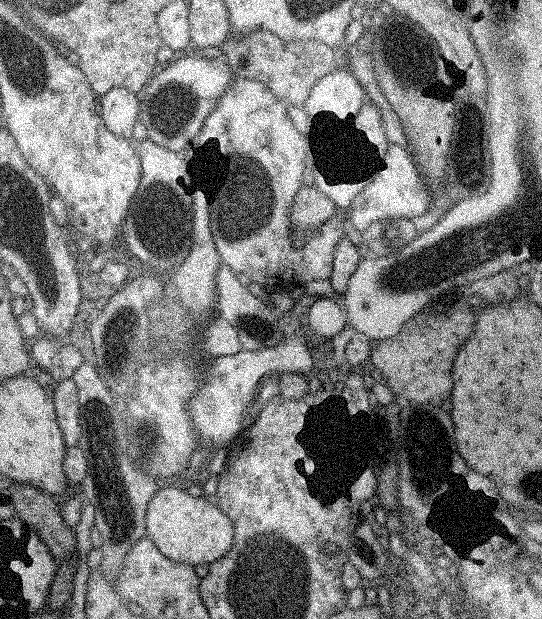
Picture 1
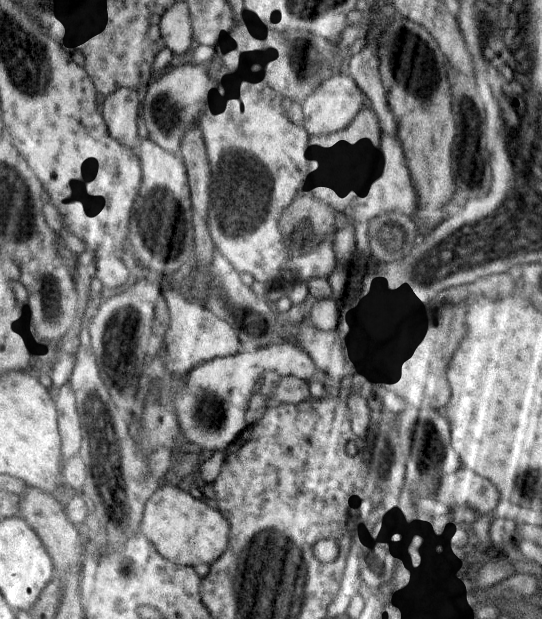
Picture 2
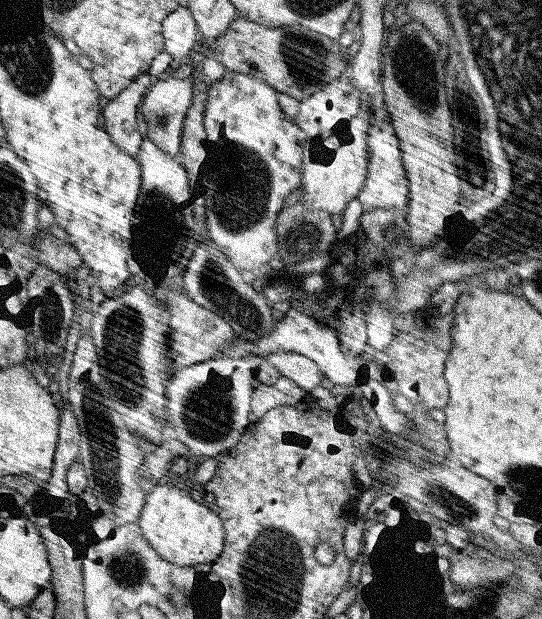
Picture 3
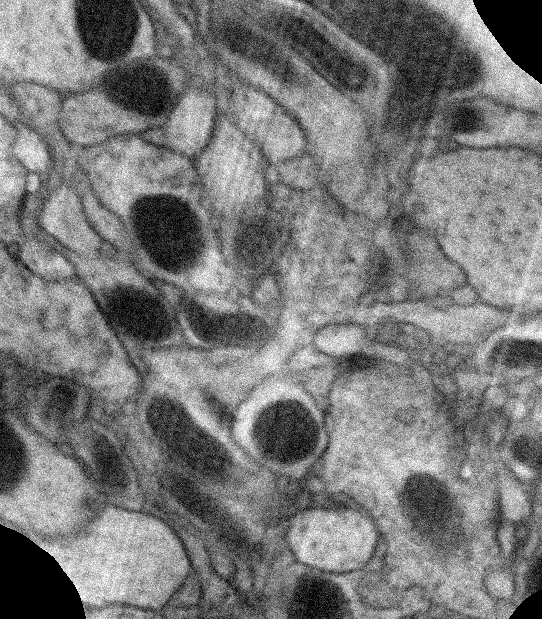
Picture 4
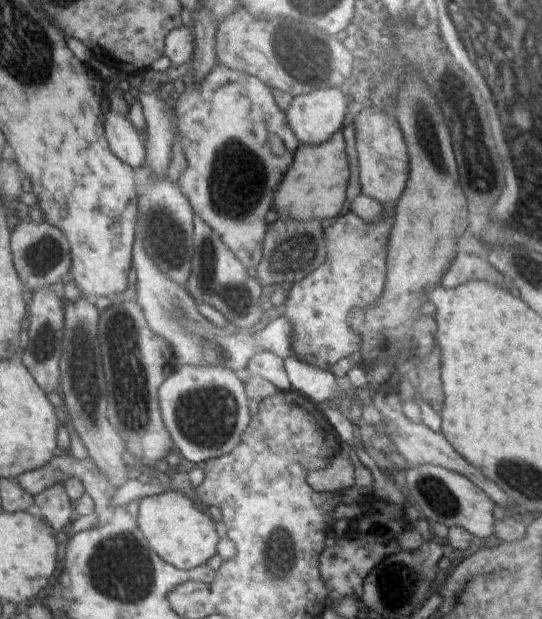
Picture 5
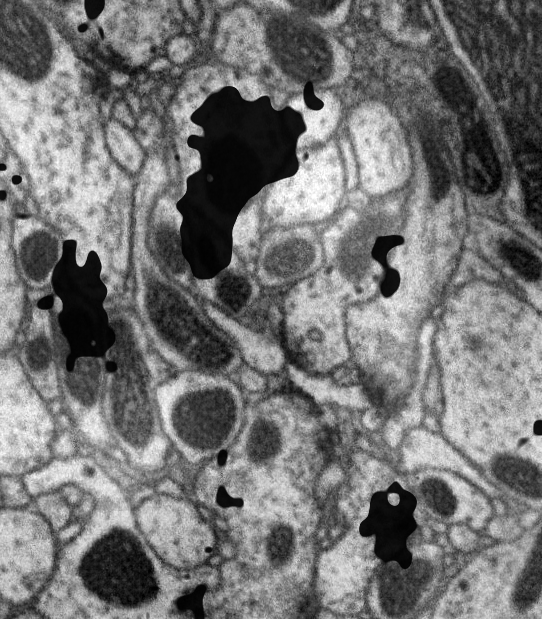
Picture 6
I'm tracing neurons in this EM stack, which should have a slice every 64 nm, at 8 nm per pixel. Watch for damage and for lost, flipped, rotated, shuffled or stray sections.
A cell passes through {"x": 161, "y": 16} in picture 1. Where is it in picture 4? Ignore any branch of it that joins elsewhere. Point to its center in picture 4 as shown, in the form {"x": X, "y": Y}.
{"x": 31, "y": 148}

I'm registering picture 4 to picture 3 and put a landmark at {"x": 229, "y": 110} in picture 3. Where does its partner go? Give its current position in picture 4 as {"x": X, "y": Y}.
{"x": 115, "y": 178}

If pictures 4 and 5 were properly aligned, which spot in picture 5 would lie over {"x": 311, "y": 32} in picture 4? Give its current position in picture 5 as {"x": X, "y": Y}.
{"x": 473, "y": 115}

